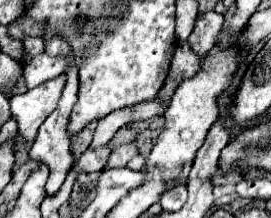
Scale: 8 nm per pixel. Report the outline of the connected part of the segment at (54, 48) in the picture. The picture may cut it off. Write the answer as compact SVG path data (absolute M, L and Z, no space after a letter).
M53 38L51 42L45 44L45 52L47 52L47 54L53 54L53 56L55 56L55 54L65 54L65 52L69 54L69 52L71 52L71 46L69 46L67 42L59 40L59 38Z

